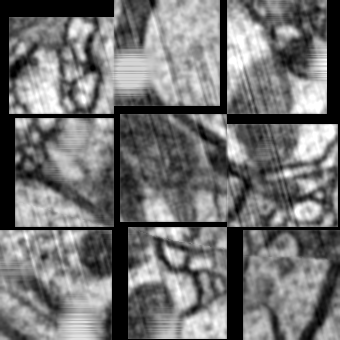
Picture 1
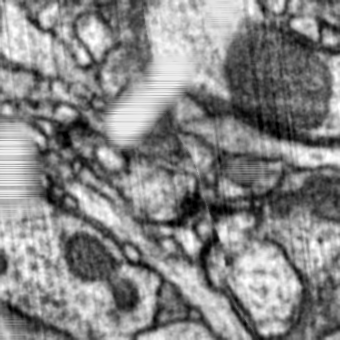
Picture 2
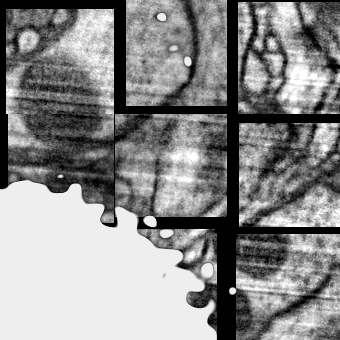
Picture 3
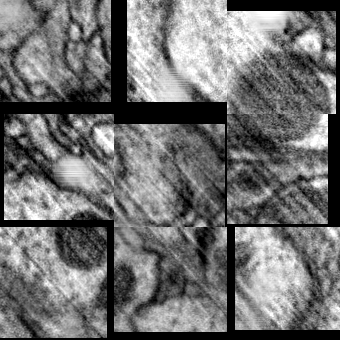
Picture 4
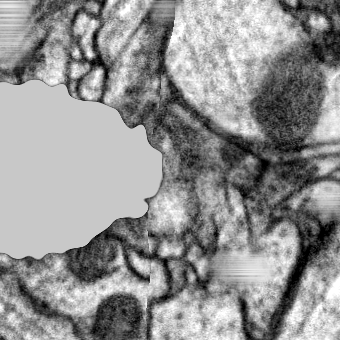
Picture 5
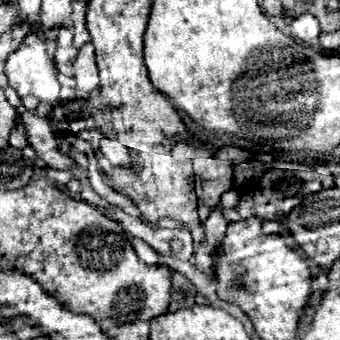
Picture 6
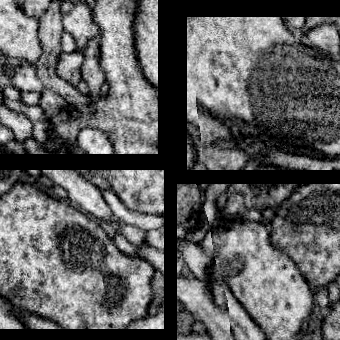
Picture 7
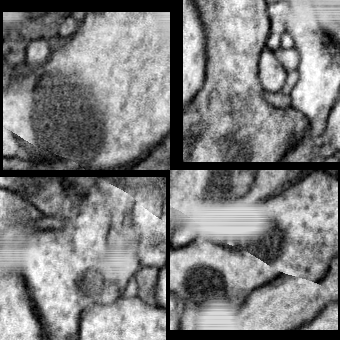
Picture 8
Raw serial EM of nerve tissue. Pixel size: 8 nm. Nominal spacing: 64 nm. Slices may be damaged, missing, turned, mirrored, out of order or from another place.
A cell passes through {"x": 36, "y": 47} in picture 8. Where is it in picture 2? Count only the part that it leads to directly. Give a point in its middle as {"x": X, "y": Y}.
{"x": 306, "y": 27}

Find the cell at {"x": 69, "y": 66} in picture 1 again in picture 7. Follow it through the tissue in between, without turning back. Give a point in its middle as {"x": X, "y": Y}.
{"x": 70, "y": 65}

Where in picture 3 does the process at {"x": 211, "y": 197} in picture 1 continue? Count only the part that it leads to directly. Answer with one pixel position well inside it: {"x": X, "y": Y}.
{"x": 139, "y": 169}

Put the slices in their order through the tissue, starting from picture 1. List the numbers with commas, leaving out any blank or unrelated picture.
1, 5, 8, 3, 6, 4, 7, 2

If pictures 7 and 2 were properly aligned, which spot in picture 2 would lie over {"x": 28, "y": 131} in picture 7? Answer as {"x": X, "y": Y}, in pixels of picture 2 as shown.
{"x": 42, "y": 145}

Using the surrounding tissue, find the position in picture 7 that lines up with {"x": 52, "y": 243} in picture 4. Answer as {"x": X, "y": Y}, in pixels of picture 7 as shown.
{"x": 54, "y": 249}

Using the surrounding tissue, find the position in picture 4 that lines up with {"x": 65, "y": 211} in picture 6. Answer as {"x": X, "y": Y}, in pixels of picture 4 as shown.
{"x": 58, "y": 199}

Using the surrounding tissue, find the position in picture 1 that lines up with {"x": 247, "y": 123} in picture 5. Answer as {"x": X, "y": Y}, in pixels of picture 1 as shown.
{"x": 228, "y": 142}

